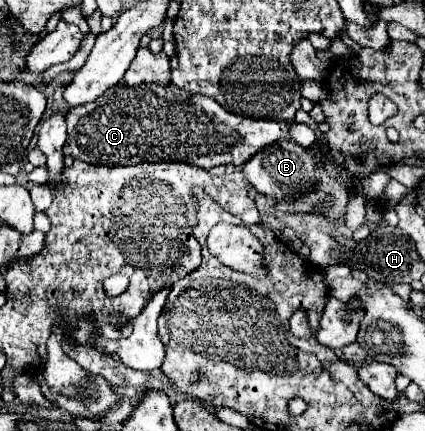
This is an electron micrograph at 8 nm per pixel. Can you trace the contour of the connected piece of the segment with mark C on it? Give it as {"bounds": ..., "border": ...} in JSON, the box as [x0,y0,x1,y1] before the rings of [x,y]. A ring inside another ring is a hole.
{"bounds":[64,46,288,170],"border":[[[148,46],[140,48],[134,64],[126,70],[124,78],[100,96],[100,104],[90,108],[90,122],[66,122],[68,124],[68,140],[64,144],[64,154],[90,162],[90,164],[140,164],[140,162],[158,162],[158,160],[178,160],[192,166],[200,166],[210,170],[220,164],[240,166],[248,162],[258,150],[268,144],[278,142],[280,138],[288,138],[288,124],[276,120],[256,120],[244,118],[224,110],[214,98],[206,98],[200,94],[190,94],[180,90],[170,82],[170,58],[166,52],[150,52]]]}

